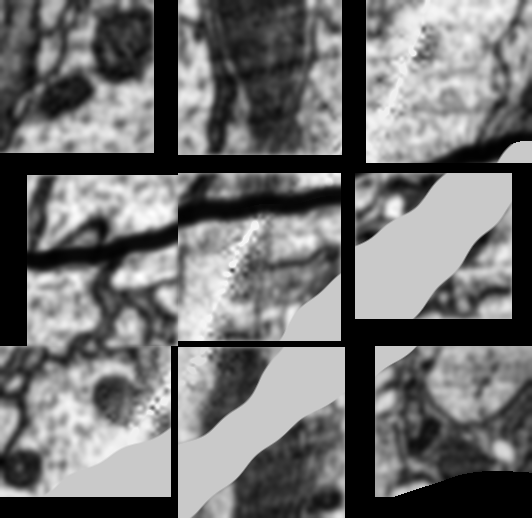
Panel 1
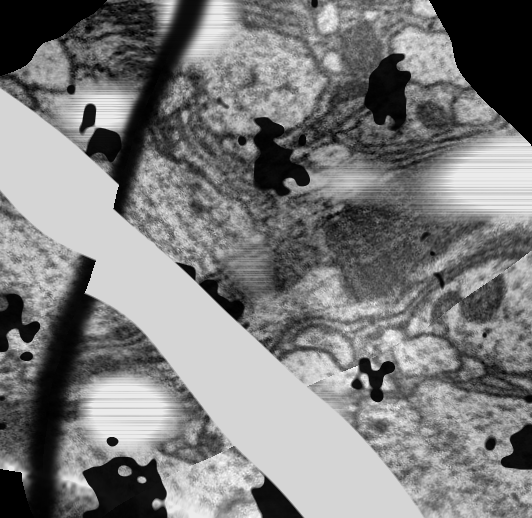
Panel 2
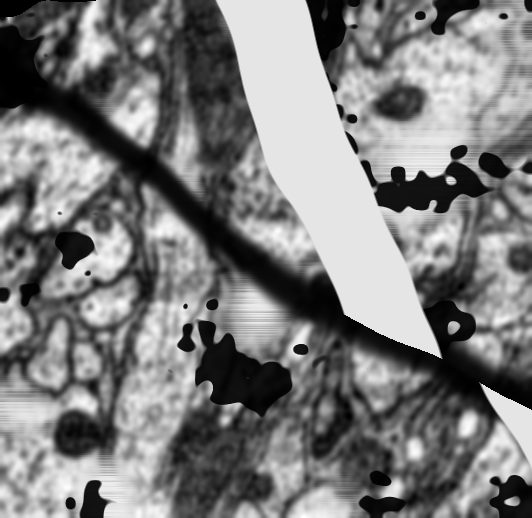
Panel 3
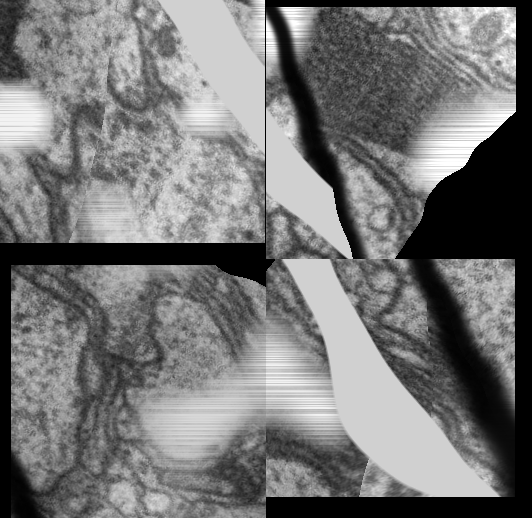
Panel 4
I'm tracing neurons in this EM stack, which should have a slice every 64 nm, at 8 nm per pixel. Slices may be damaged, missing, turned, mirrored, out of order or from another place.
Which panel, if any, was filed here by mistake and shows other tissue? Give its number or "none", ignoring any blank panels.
none

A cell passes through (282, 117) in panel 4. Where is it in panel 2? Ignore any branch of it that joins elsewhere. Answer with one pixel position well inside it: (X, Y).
(431, 354)

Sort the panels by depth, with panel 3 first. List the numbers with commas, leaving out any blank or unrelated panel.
3, 1, 2, 4

